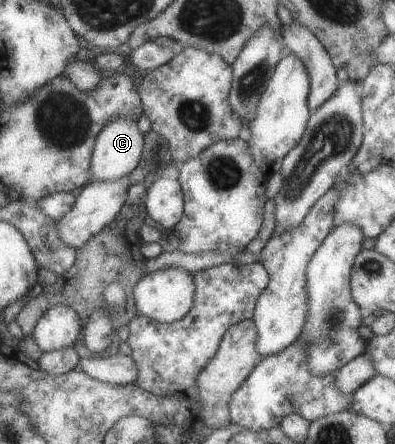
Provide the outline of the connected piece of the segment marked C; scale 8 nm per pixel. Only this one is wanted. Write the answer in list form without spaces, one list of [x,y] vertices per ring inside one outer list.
[[[120,115],[112,119],[99,134],[92,161],[92,174],[96,181],[117,181],[136,170],[143,157],[145,134],[138,126],[138,119]]]

